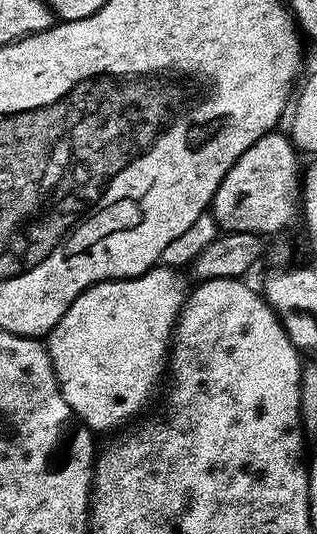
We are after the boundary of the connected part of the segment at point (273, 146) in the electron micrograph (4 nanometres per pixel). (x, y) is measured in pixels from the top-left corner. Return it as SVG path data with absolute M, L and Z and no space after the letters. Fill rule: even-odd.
M281 130L269 132L259 142L255 142L227 170L223 182L219 186L217 193L213 195L211 205L211 216L221 227L222 233L226 232L256 232L259 236L268 237L269 232L281 232L293 220L293 215L299 212L299 193L301 190L301 180L299 179L299 168L297 172L297 157L299 152L294 147L292 140Z

